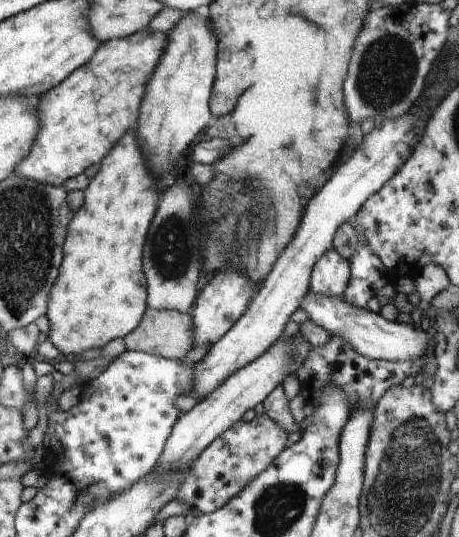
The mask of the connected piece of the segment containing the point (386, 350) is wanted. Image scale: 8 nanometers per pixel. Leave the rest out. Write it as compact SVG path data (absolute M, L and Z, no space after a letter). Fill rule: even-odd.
M312 289L306 294L300 307L308 314L308 319L314 321L331 333L332 336L342 336L353 350L371 360L390 360L397 362L424 361L426 351L430 347L430 339L426 331L414 323L393 322L383 318L380 313L371 312L364 307L348 304L344 297L330 297L326 294L315 294Z

